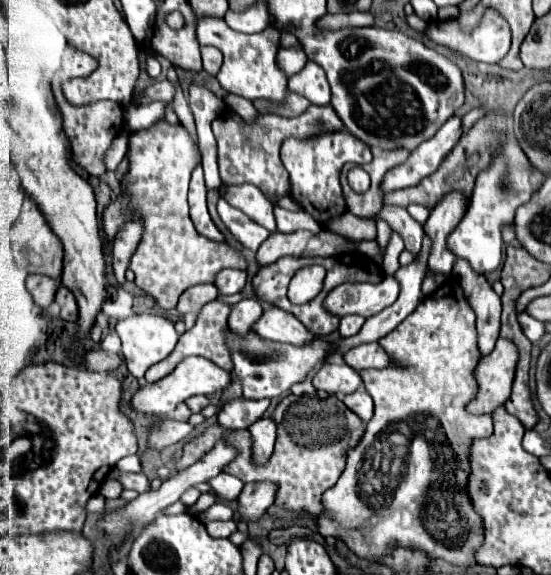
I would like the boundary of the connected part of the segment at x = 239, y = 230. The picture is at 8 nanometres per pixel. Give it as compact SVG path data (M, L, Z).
M219 199L217 203L217 213L221 217L221 221L225 223L225 227L231 231L231 235L245 247L251 251L257 251L257 247L269 237L269 231L263 229L261 225L253 223L245 213L241 213L239 209L231 207L225 199Z

